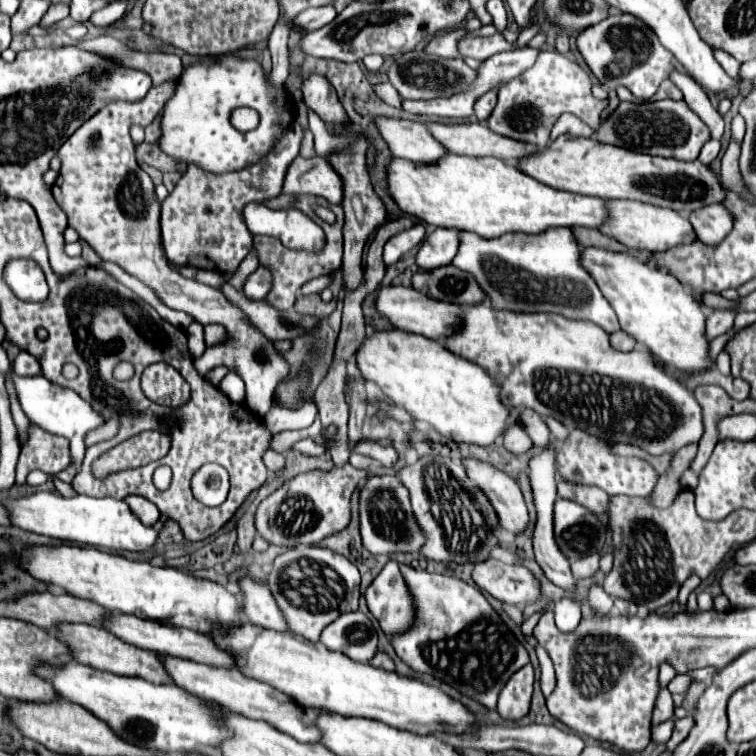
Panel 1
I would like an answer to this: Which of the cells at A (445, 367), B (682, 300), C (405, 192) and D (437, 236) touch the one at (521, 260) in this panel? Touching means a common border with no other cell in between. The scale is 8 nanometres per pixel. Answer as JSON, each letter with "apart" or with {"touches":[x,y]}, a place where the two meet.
{"A":"apart","B":{"touches":[599,288]},"C":{"touches":[514,232]},"D":{"touches":[457,248]}}

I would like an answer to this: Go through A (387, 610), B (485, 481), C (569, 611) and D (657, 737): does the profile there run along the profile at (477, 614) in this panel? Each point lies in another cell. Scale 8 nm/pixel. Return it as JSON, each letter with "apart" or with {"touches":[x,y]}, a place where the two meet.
{"A":{"touches":[412,602]},"B":"apart","C":"apart","D":"apart"}

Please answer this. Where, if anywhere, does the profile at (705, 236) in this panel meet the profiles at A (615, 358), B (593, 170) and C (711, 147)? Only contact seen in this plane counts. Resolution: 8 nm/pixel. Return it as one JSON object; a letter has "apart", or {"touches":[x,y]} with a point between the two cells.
{"A":"apart","B":{"touches":[703,207]},"C":"apart"}

